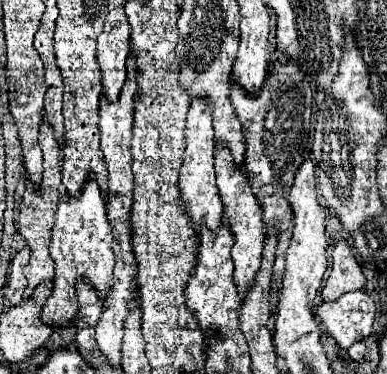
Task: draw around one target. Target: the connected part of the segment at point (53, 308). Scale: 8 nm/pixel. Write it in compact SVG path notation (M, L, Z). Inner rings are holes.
M89 175L87 185L81 189L81 195L79 197L63 195L55 211L53 237L49 245L51 257L55 261L55 279L53 279L53 291L43 305L41 319L45 323L67 325L77 315L75 283L81 277L87 277L95 285L99 299L103 299L109 293L113 285L113 265L115 265L115 255L111 251L111 245L113 245L113 235L105 213L105 201L101 197L101 189L95 181L95 175Z

